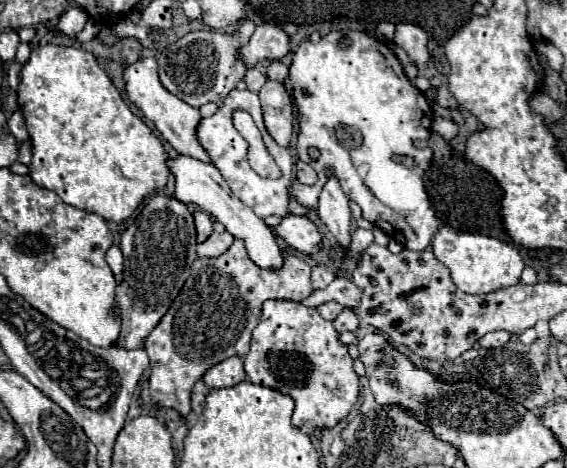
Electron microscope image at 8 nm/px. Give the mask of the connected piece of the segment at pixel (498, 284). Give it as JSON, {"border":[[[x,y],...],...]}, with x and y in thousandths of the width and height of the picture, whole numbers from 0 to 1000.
{"border":[[[781,483],[767,500],[760,530],[771,556],[778,556],[795,577],[795,594],[802,611],[824,628],[862,628],[894,611],[908,611],[915,607],[919,581],[926,573],[922,551],[912,530],[866,504],[802,496],[792,483]]]}

